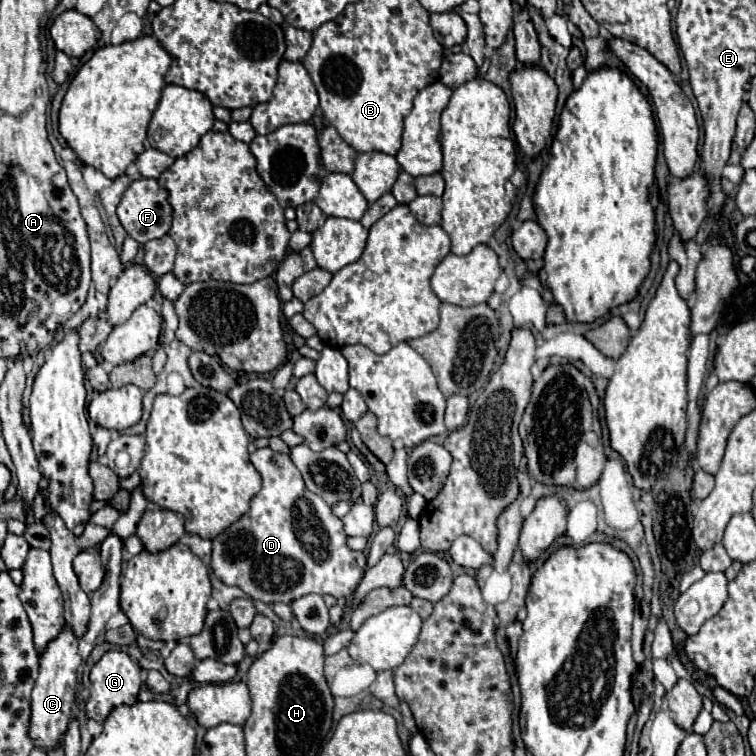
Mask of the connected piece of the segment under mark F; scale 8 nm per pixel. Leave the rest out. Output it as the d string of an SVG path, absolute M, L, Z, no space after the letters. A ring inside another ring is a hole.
M155 179L133 181L121 197L117 215L125 231L141 245L167 235L171 227L171 205Z

